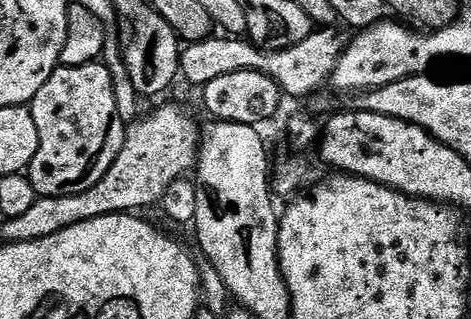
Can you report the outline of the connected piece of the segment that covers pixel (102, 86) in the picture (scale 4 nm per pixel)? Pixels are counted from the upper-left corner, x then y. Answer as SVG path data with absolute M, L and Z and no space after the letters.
M100 60L86 65L66 65L59 67L39 87L31 102L35 127L39 127L39 151L29 164L27 175L35 187L38 197L64 197L67 193L82 193L87 187L95 187L103 175L115 163L119 151L125 142L127 122L119 115L115 107L115 91L109 69Z

